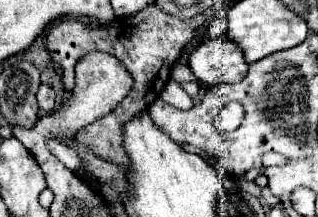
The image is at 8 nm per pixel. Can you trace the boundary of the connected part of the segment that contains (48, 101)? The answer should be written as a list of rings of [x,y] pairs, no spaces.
[[[42,84],[40,90],[38,90],[38,94],[36,94],[36,98],[38,98],[38,106],[40,106],[40,110],[50,112],[50,110],[56,108],[56,94],[54,94],[54,90],[52,90],[50,86]]]

